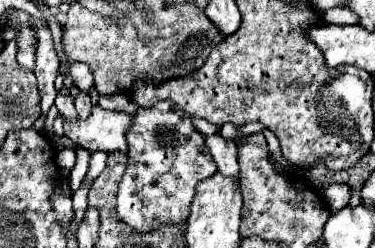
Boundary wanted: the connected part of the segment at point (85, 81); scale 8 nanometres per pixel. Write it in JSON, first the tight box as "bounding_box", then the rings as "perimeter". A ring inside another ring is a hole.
{"bounding_box":[59,63,93,93],"perimeter":[[[73,63],[71,67],[61,65],[59,73],[65,73],[65,71],[73,77],[75,87],[79,87],[83,93],[89,93],[93,89],[93,75],[91,75],[91,69],[85,63]]]}

